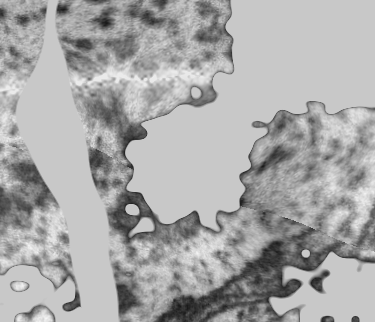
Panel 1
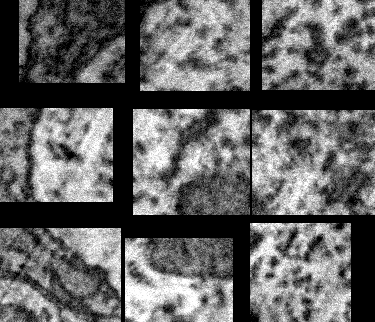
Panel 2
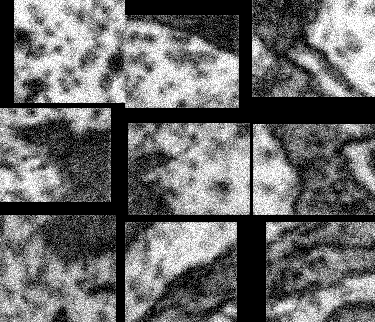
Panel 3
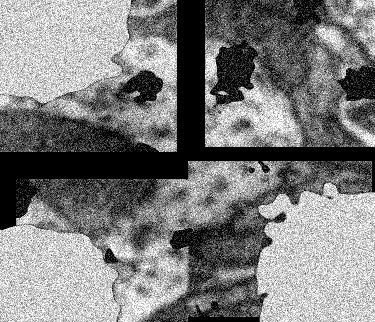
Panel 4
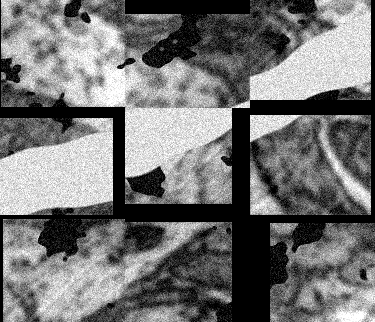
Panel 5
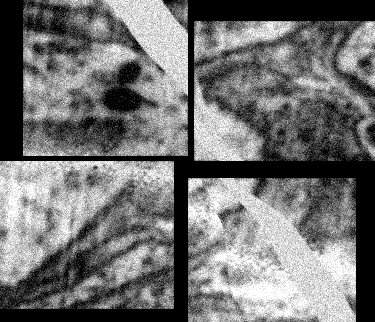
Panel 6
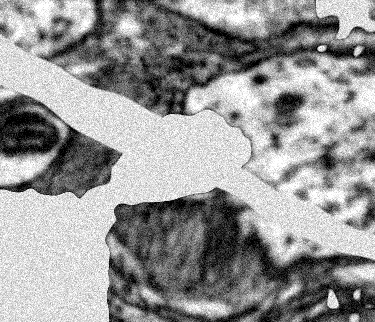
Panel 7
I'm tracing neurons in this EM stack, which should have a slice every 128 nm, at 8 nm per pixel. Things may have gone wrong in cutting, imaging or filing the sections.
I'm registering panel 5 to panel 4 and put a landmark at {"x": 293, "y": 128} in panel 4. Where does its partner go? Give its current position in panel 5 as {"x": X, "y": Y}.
{"x": 281, "y": 177}

